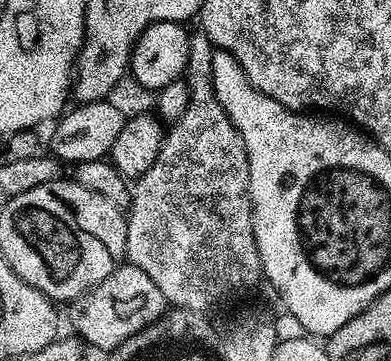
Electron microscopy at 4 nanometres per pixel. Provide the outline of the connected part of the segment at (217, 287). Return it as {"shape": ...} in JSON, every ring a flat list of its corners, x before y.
{"shape":[[205,34,191,35,188,62,184,73,184,79,190,91,188,110,184,110,183,116,174,124,169,125,168,131,162,137,160,150,156,154,156,162,152,162,152,166,148,166,146,173,138,177,133,185,128,215,126,216,126,260,140,270,144,270,144,274,148,274,148,278,152,278,152,282,156,282,156,287,160,289,160,294,164,294,167,305,176,308,187,308,205,314,210,312,209,308,216,307,221,300,226,300,229,296,244,291,245,288,254,288,257,286,258,280,263,279,260,254,256,250,256,238,252,230,248,150,244,146,244,138,228,118,224,106,220,106,220,102,216,98,216,90,212,86,212,58,215,51,214,45,211,44]]}

